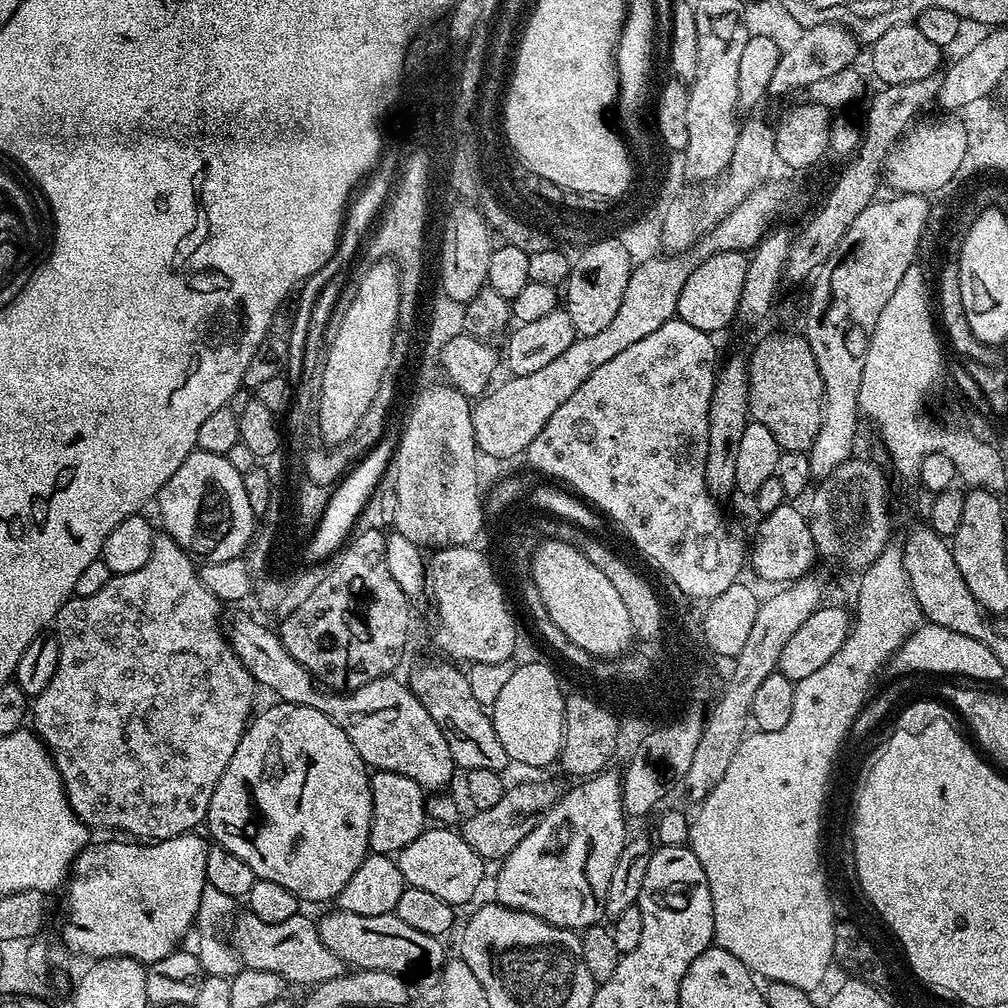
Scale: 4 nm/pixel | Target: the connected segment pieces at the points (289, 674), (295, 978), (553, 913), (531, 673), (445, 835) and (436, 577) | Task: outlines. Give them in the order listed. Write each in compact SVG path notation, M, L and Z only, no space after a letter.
M238 616L229 632L227 629L226 638L259 687L270 690L283 703L310 706L326 714L350 738L369 769L406 774L430 792L445 789L442 787L456 774L453 755L441 728L401 679L380 677L347 693L321 690L312 675L286 650L273 627L268 628L250 616Z
M244 910L231 921L231 928L230 943L243 967L270 970L270 974L278 974L289 985L321 984L321 977L335 976L345 964L338 954L322 944L317 925L304 914L286 918L286 922L263 924L252 912Z
M611 770L597 772L583 782L576 782L568 793L561 795L549 812L540 817L538 826L510 850L510 854L499 861L496 872L495 899L520 912L529 912L559 928L583 930L599 925L604 911L606 886L610 886L610 874L614 874L614 862L622 854L629 839L628 828L624 825L626 813L622 794L621 777Z
M524 664L513 667L510 679L502 685L498 702L490 709L492 725L502 750L506 750L513 765L525 764L528 768L555 765L564 744L564 702L566 692L560 689L560 680L548 664Z
M428 826L410 846L397 852L394 859L398 870L402 870L402 878L409 888L426 890L442 898L442 902L459 906L468 904L476 896L480 883L484 880L486 862L470 846L466 846L463 835L448 826Z
M458 545L435 549L426 560L426 588L436 603L436 644L452 662L481 664L482 662L511 661L516 648L516 620L508 609L504 588L492 569L492 564L474 546Z

